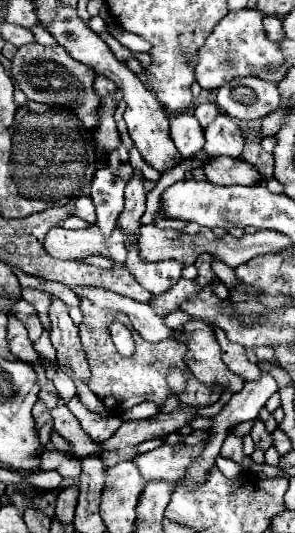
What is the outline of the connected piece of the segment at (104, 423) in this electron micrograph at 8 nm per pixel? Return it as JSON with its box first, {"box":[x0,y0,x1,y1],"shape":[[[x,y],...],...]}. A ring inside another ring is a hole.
{"box":[66,396,124,442],"shape":[[[74,396],[74,398],[70,398],[68,402],[66,402],[66,406],[70,408],[70,412],[78,418],[78,422],[80,422],[80,426],[84,428],[84,432],[92,438],[92,440],[96,440],[96,442],[102,442],[104,438],[110,438],[118,428],[120,428],[120,424],[124,422],[122,418],[118,418],[118,416],[100,416],[100,414],[94,414],[94,412],[90,412],[84,404],[82,404],[82,400],[78,398],[78,396]]]}

